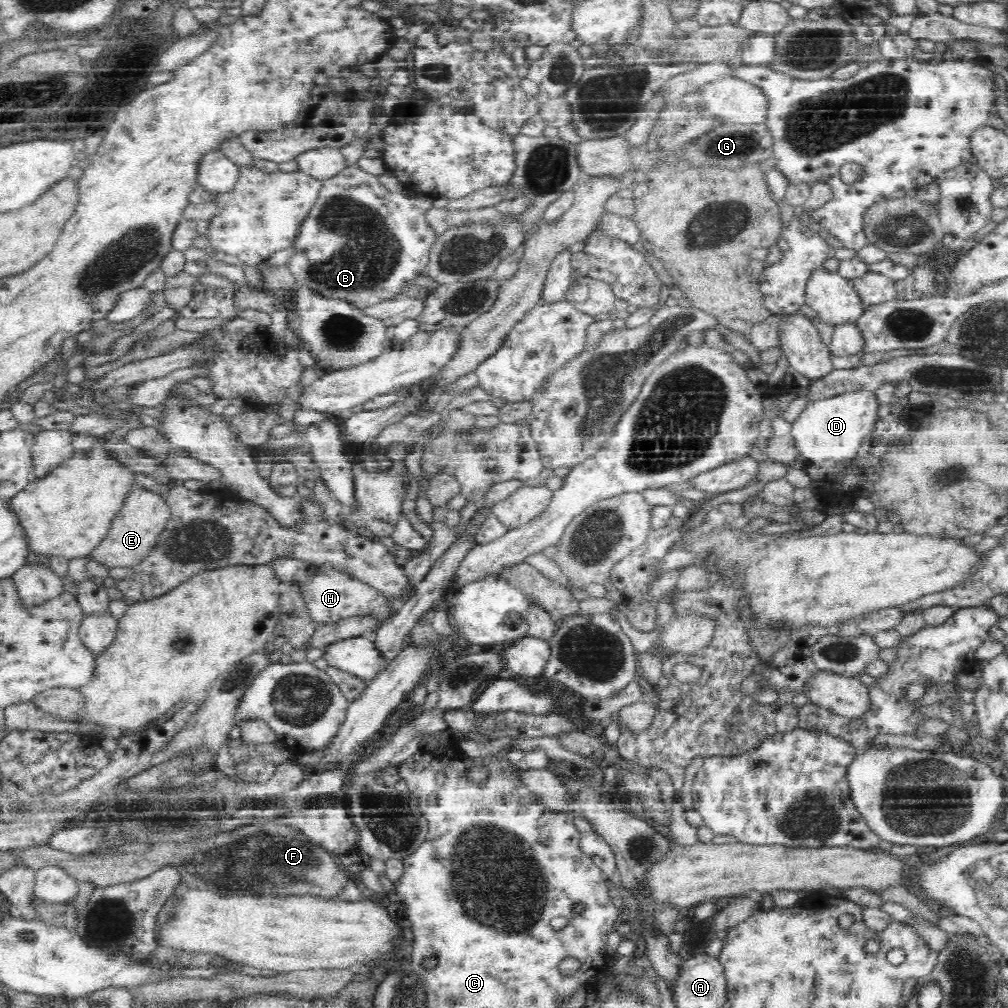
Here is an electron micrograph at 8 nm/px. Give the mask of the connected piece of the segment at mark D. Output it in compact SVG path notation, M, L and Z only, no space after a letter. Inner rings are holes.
M870 392L846 393L833 398L812 401L792 423L789 436L798 453L804 457L804 471L812 482L832 476L842 461L854 460L867 447L878 418L879 402Z

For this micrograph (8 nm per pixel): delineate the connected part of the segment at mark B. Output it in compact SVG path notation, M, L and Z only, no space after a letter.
M358 163L347 166L339 175L333 176L323 180L322 190L320 190L319 198L314 203L308 216L303 220L299 228L299 234L295 238L295 254L288 260L288 265L292 274L296 278L296 284L305 284L312 290L319 292L326 298L341 300L352 306L374 307L382 303L387 303L389 300L394 300L404 297L404 290L406 288L414 288L416 285L416 278L418 276L426 276L428 264L431 263L431 250L436 243L439 242L440 234L432 228L430 220L427 219L428 211L434 206L432 200L417 195L417 197L410 197L403 194L403 192L390 191L384 187L379 175L373 175L360 168Z

